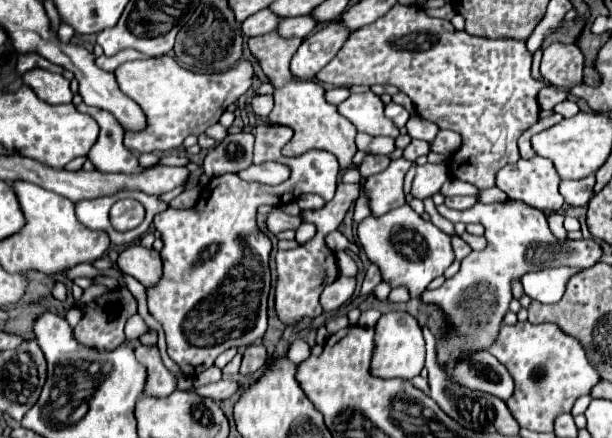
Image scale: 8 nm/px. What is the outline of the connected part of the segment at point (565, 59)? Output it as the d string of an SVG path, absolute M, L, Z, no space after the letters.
M552 44L544 50L540 72L558 90L568 90L570 86L582 82L584 54L574 44Z

